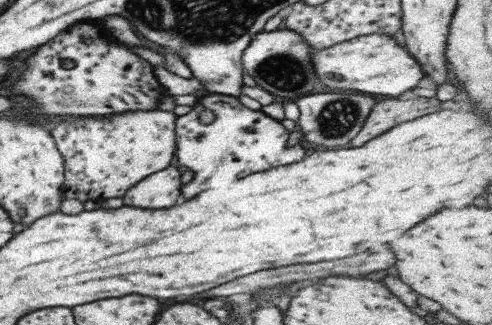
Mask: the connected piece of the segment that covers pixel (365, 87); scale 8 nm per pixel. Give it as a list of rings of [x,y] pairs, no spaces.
[[[371,33],[371,35],[359,35],[325,49],[312,50],[310,62],[317,80],[329,89],[340,91],[353,89],[352,92],[361,91],[370,95],[395,98],[407,89],[414,91],[415,85],[423,77],[419,63],[408,54],[405,47],[400,47],[391,35]]]

